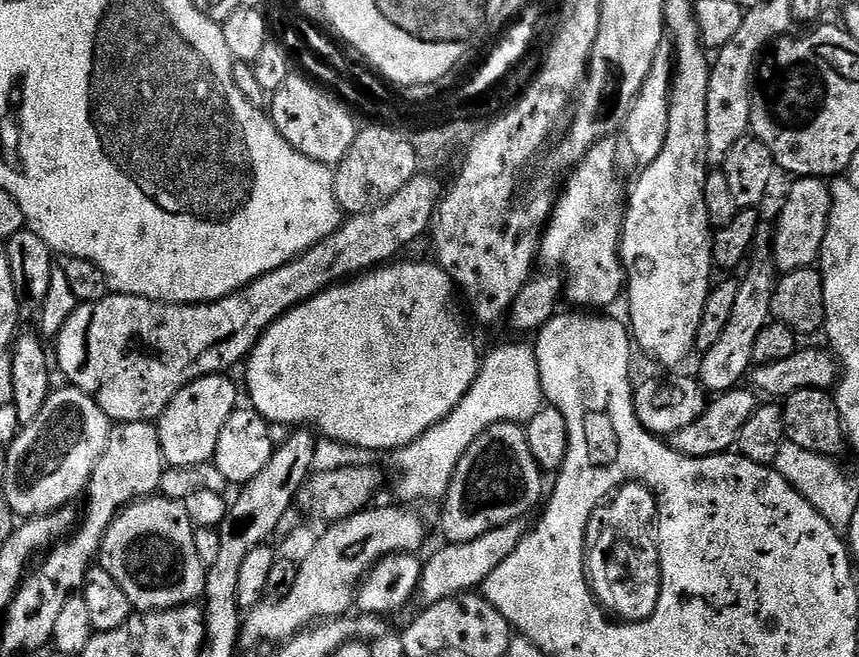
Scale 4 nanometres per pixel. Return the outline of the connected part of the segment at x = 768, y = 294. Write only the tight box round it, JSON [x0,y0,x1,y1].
[698,231,778,394]

